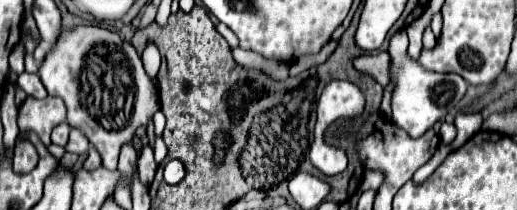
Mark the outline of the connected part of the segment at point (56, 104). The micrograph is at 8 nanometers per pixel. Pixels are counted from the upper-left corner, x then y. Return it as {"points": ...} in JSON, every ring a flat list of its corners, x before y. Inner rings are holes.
{"points":[[47,95,45,99,27,97,19,107,19,129,35,131,39,139,45,145,49,145,51,129,63,123,65,117,67,117,67,109,65,109,63,99,51,97,51,95]]}

